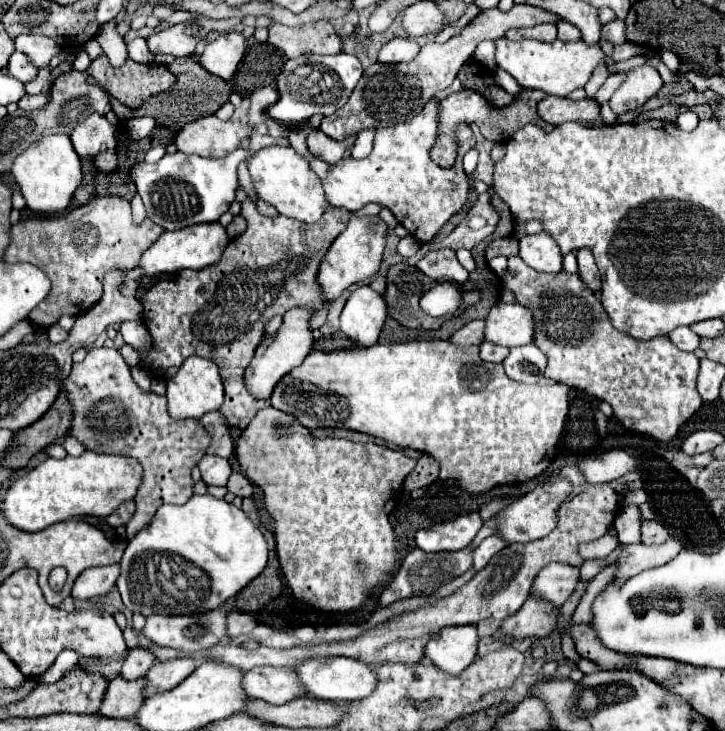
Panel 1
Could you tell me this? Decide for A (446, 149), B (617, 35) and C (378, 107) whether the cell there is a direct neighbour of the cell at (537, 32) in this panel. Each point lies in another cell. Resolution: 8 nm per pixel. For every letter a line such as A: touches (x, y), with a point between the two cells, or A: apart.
A: apart
B: apart
C: touches (530, 26)

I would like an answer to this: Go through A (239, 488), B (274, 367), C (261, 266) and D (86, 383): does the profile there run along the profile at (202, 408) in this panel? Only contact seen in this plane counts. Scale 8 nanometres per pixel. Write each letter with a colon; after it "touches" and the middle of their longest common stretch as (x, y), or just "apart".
A: apart
B: apart
C: touches (215, 364)
D: touches (172, 416)

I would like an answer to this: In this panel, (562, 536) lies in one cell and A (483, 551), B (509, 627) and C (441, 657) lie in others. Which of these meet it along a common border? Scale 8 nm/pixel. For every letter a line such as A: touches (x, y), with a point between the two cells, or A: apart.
A: touches (490, 558)
B: touches (517, 609)
C: touches (439, 630)

